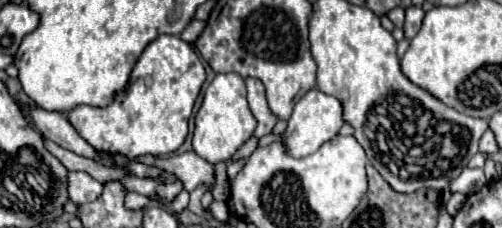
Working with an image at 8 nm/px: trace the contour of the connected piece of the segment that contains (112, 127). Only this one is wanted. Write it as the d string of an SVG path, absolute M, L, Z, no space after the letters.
M160 35L156 37L140 55L130 81L128 81L128 93L118 93L116 101L108 107L90 107L80 105L68 113L68 121L76 127L76 131L86 139L92 147L100 147L102 151L120 151L128 157L138 155L166 155L176 151L186 135L188 135L188 119L192 115L194 101L206 81L206 71L196 55L194 47L186 41L182 41L178 35Z

